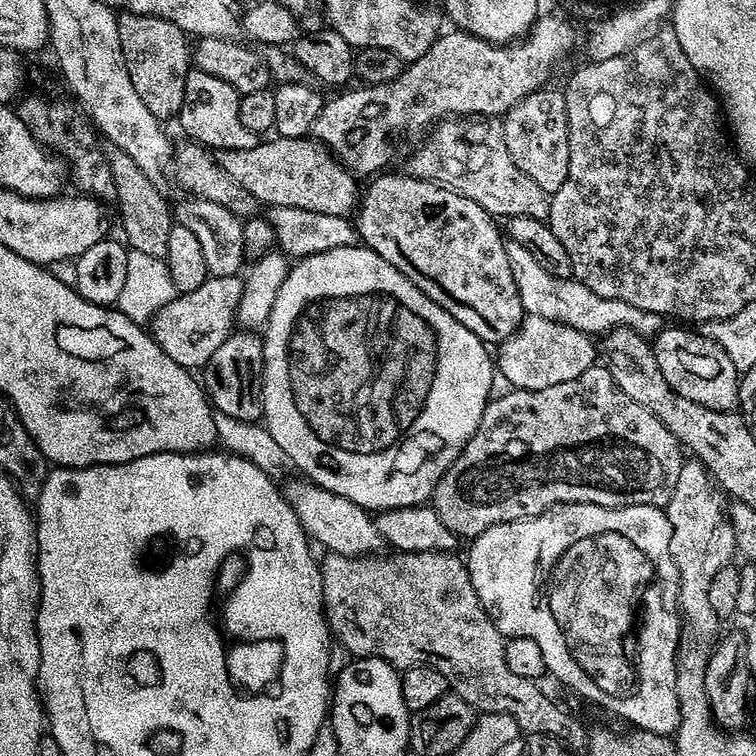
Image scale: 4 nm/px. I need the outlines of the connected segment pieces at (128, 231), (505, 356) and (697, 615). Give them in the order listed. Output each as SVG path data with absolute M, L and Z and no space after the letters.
M109 147L107 153L110 170L114 174L116 200L118 205L120 204L120 224L124 227L123 239L127 247L164 259L166 242L170 238L170 230L174 223L174 212L170 204L168 208L167 198L160 193L161 185L157 181L146 178L146 174L142 174L138 162L134 162L130 154L113 147Z
M529 315L496 352L497 371L510 380L513 389L540 390L568 382L592 368L598 358L595 341L584 332L552 319Z
M695 458L685 459L684 465L680 468L678 482L672 491L672 497L666 509L668 521L670 522L670 554L674 558L674 566L678 566L678 598L680 599L680 610L682 613L682 624L692 636L712 636L717 635L716 627L722 624L722 617L714 614L710 606L710 581L714 574L722 570L722 566L733 563L737 555L736 535L732 519L727 514L725 497L719 487L708 475L708 469Z

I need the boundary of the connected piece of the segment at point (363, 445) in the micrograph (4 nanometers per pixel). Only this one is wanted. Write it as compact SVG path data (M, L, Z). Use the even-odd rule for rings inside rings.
M351 244L338 250L326 250L322 254L310 254L297 259L291 265L282 282L282 290L278 290L278 298L274 298L274 310L270 310L268 323L262 329L264 341L264 427L274 434L274 442L282 446L285 457L300 472L305 472L307 479L313 484L322 486L334 494L342 494L342 498L350 498L358 506L367 508L369 513L385 512L388 508L405 508L415 504L427 505L432 499L438 482L446 474L446 470L456 461L458 454L470 442L474 430L478 430L478 422L482 422L482 414L486 410L492 396L492 373L494 360L488 352L489 345L470 334L454 314L442 310L438 302L434 302L410 278L406 278L386 258L369 248Z

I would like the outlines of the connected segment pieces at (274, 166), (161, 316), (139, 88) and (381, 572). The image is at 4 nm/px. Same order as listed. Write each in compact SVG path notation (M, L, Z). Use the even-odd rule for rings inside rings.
M311 137L302 139L275 138L261 139L250 150L219 150L214 159L242 190L246 190L261 205L269 204L269 209L290 208L310 210L311 213L338 214L339 216L351 215L360 197L360 186L357 177L337 160L323 144Z
M239 275L209 276L198 290L179 293L166 302L166 306L162 306L150 321L150 335L159 342L162 350L166 350L166 354L170 354L170 358L174 358L174 362L178 362L178 366L189 370L203 369L214 350L232 335L243 293L244 282Z
M121 11L118 16L118 34L122 42L122 58L126 58L126 70L130 74L130 82L138 98L154 114L154 118L161 122L179 117L182 110L182 98L186 98L186 78L192 64L189 37L174 22L157 16L147 16L138 12Z
M393 551L392 556L385 554L369 554L366 556L343 556L337 552L328 552L325 560L319 561L320 573L322 574L322 594L324 595L324 617L328 620L328 631L336 640L345 648L346 651L352 652L353 657L377 656L378 659L392 664L398 670L413 668L429 664L431 668L436 668L442 678L446 678L449 689L461 696L464 701L470 705L477 713L483 714L510 714L514 722L518 722L521 733L527 734L532 738L551 738L557 742L562 742L569 753L583 753L588 746L589 729L584 729L584 724L576 716L571 716L562 705L556 700L551 700L546 693L540 692L540 684L535 680L518 678L518 674L510 671L510 666L506 666L506 650L504 649L505 637L501 636L493 624L492 619L486 614L474 586L470 582L467 563L463 559L456 557L455 551L450 552L398 552Z

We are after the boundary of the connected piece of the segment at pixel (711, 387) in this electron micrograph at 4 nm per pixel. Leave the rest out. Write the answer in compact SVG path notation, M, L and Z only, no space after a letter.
M672 327L676 328L661 328L651 341L652 353L654 358L658 358L658 370L662 370L662 378L666 378L666 382L670 382L670 386L682 394L682 398L690 398L690 402L698 402L698 406L723 412L733 411L740 403L742 376L737 372L734 362L730 362L726 350L691 327Z

